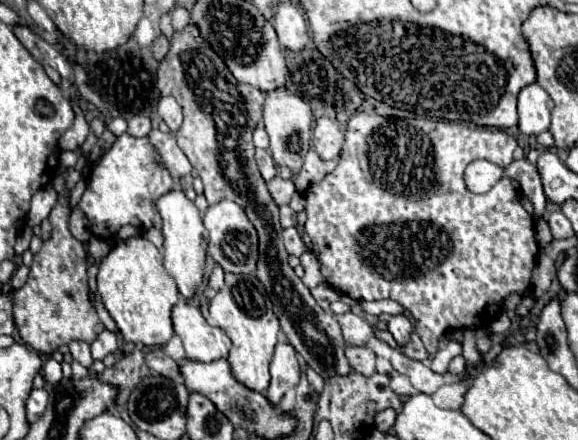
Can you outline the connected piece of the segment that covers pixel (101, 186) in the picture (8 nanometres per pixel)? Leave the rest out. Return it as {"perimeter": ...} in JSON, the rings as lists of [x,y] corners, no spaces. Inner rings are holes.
{"perimeter":[[[128,133],[120,135],[114,145],[94,163],[86,191],[78,203],[78,209],[86,215],[90,233],[102,241],[112,239],[120,227],[134,225],[140,231],[150,227],[160,229],[162,219],[156,211],[156,199],[172,191],[174,177],[158,161],[158,153],[148,137],[132,137]]]}

